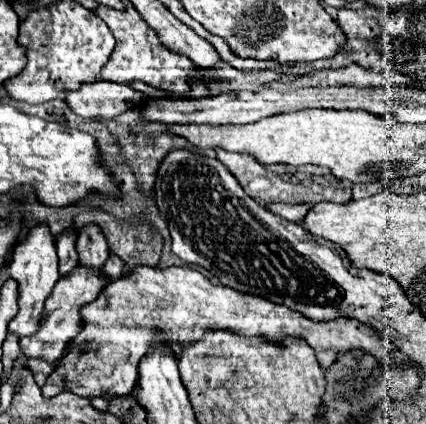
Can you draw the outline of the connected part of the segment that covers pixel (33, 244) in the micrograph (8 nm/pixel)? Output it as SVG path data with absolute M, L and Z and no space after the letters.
M46 225L32 227L26 241L22 241L20 245L14 247L14 255L12 255L12 263L10 263L10 277L18 283L18 313L14 315L12 323L8 325L8 335L16 335L18 339L22 339L22 337L34 335L40 329L44 301L52 293L56 279L60 279L54 239Z

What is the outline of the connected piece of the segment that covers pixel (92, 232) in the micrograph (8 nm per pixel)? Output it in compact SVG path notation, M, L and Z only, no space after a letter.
M96 225L86 227L78 235L76 251L80 257L80 265L92 267L94 271L100 271L100 267L104 267L104 263L108 261L108 255L110 255L106 241L104 241L104 235L100 233L100 229Z

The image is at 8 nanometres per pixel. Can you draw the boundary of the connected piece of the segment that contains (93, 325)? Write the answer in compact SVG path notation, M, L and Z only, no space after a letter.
M136 267L128 277L120 277L110 283L110 289L104 289L98 299L90 305L82 307L82 331L80 337L76 337L76 353L68 351L62 359L58 369L48 377L46 385L42 387L42 393L46 397L54 397L62 391L72 391L80 397L126 397L134 391L138 385L138 365L144 355L152 351L154 343L154 333L152 331L162 331L160 333L160 343L164 347L170 347L174 355L178 355L176 349L188 347L188 343L196 343L204 337L206 331L214 329L224 329L224 331L236 331L240 335L260 335L268 341L276 341L278 345L282 343L284 337L302 337L302 341L308 341L308 345L320 353L326 349L332 349L338 355L344 353L354 353L356 359L360 359L362 353L374 355L384 367L394 367L398 365L398 359L386 349L386 341L368 325L348 319L348 317L338 317L326 323L312 323L308 317L300 315L298 311L292 311L284 305L270 303L266 299L260 299L256 295L246 295L240 291L234 291L230 287L222 285L212 285L202 273L188 269L188 267L168 267L168 269L158 269L158 267Z

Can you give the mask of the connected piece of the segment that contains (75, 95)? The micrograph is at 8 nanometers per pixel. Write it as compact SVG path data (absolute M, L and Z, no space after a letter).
M96 81L92 85L80 87L78 91L66 93L68 107L84 119L114 119L126 109L140 107L145 99L144 93L110 81Z

